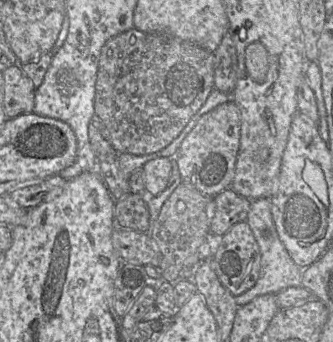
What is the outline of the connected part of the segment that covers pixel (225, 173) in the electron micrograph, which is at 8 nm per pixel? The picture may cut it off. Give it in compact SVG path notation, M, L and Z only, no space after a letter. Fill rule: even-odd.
M233 101L224 102L201 116L175 152L182 183L190 184L209 196L230 188L239 146L239 109Z

